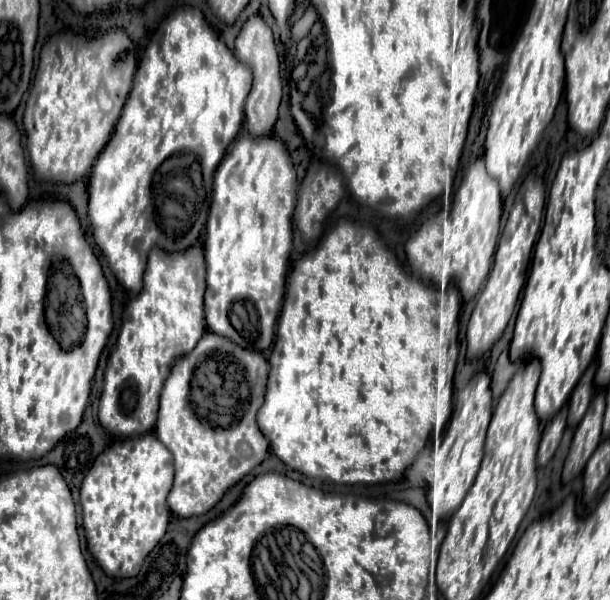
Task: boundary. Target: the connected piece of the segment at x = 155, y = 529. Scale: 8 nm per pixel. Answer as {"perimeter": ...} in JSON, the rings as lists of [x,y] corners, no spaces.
{"perimeter":[[[153,433],[115,441],[95,459],[95,465],[83,479],[79,501],[87,549],[109,577],[135,577],[141,571],[145,557],[163,539],[171,517],[165,505],[171,481],[171,453],[159,445],[159,439]]]}

